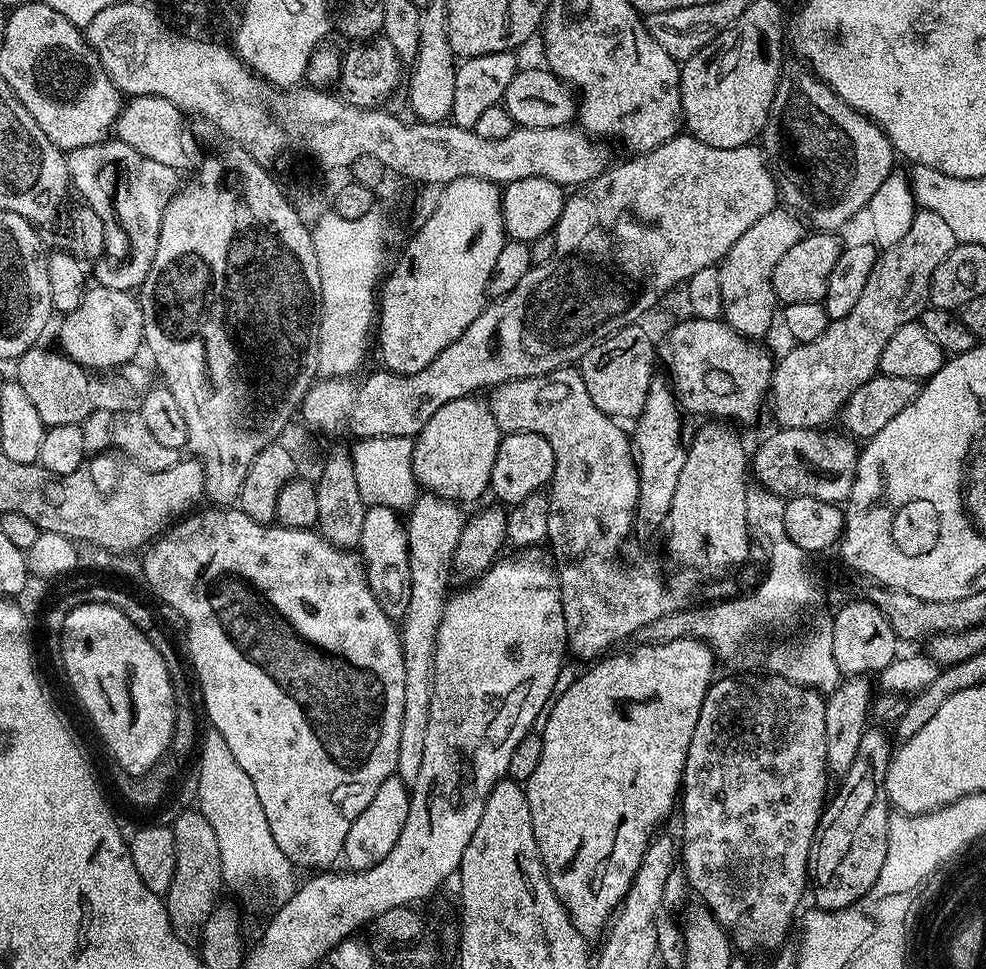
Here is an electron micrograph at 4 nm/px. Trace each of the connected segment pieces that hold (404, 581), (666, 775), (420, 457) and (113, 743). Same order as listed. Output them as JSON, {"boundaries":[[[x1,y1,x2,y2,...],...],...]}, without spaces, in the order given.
{"boundaries":[[[369,507,366,522,362,522,362,538,358,548,368,569,368,585,376,595,376,601,387,616,403,617,410,602,410,558,408,533,398,513,392,508]],[[683,636,665,644,640,642,637,645,637,648,632,648,629,652,620,652,617,656,608,654,597,659,589,667,593,667,589,672,582,673,564,693,561,691,551,701,546,712,548,721,545,722,544,728,542,727,542,762,538,762,534,774,530,774,530,778,526,781,530,802,530,822,534,826,534,842,538,842,540,861,546,870,554,894,558,894,574,926,586,938,593,938,592,936,596,935,599,937,602,929,611,921,616,909,623,902,624,895,630,890,630,882,634,882,634,874,638,874,642,854,646,854,646,846,659,829,656,827,671,814,672,807,674,809,677,807,684,782,684,767,686,754,690,750,690,738,694,738,694,726,698,726,702,702,706,698,708,687,717,675,717,657,705,641]],[[473,394,446,402,414,437,412,469,421,489,457,502,476,500,489,491,502,433,487,399,480,398]],[[84,604,70,610,58,644,72,692,88,711,120,772,129,777,151,772,169,751,176,721,178,699,172,693,170,665,162,662,147,634,110,604]]]}

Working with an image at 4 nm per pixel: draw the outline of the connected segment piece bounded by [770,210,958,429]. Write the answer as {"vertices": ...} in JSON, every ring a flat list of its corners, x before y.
{"vertices":[[917,211,906,235,891,241,885,247,888,249,877,255,874,270,870,270,870,278,866,278,866,286,850,314,831,321,822,338,796,344,775,361,770,412,772,408,779,427,823,429,839,417,850,394,880,372,882,350,886,350,894,330,919,321,929,307,928,291,934,270,957,243,954,230,950,230,945,219,933,212]]}

